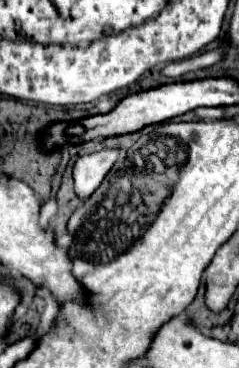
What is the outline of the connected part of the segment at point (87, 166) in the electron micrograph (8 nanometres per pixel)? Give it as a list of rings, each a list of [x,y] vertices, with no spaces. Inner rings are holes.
[[[102,149],[92,155],[84,155],[74,163],[74,189],[84,203],[100,187],[108,171],[114,167],[118,149]]]

